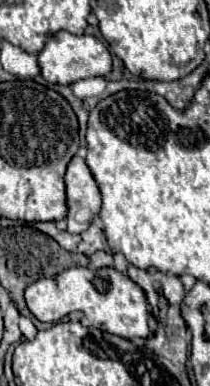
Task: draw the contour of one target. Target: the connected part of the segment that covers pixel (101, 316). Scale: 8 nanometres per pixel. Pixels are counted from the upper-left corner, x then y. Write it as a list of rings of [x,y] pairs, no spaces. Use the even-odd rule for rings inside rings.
[[[73,267],[65,269],[51,279],[39,279],[25,289],[25,301],[29,311],[41,323],[55,323],[71,311],[83,311],[93,327],[125,337],[125,339],[145,339],[151,335],[149,329],[149,305],[143,291],[121,271],[105,267],[105,269],[85,269]]]

